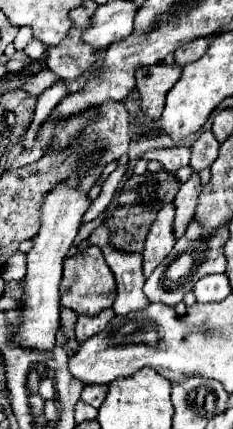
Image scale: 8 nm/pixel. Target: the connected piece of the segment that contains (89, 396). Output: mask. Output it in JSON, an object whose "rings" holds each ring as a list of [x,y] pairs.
{"rings":[[[104,385],[104,387],[84,387],[80,399],[82,399],[84,403],[88,403],[88,405],[92,405],[92,407],[98,409],[98,407],[102,405],[106,393],[108,393],[108,385]]]}

